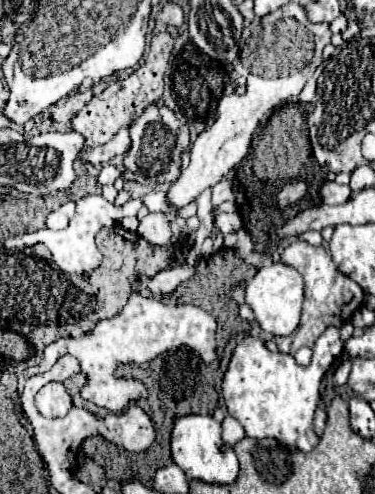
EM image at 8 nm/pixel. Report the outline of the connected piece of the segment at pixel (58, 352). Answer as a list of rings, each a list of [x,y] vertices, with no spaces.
[[[132,294],[124,310],[116,318],[102,320],[96,328],[82,338],[60,338],[44,350],[44,360],[40,366],[26,370],[26,376],[50,370],[56,360],[65,354],[76,356],[80,360],[82,372],[88,376],[88,382],[82,390],[82,396],[96,406],[108,408],[110,412],[122,412],[126,404],[146,398],[146,386],[136,380],[120,380],[114,376],[118,364],[126,362],[146,362],[160,356],[164,350],[176,350],[178,346],[190,346],[198,352],[198,356],[212,364],[216,360],[216,322],[214,318],[190,304],[164,304],[154,298],[144,298],[140,294]]]

